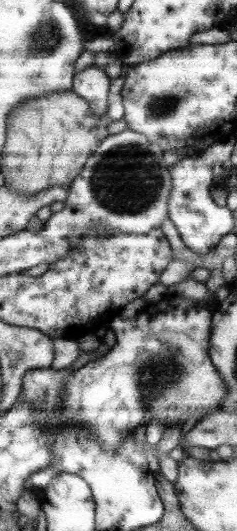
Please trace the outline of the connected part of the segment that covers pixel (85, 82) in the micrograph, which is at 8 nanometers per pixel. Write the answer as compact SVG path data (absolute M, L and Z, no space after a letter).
M91 65L74 75L74 87L71 89L91 105L91 111L101 116L108 107L108 89L110 77Z

